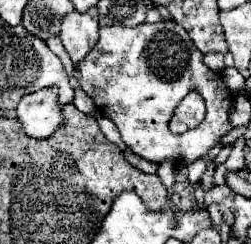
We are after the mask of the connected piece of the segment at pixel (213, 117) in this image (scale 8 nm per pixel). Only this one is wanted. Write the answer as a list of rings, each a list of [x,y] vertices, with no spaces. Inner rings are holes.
[[[173,20],[139,24],[133,28],[99,28],[99,42],[79,62],[79,84],[101,114],[115,122],[123,142],[135,154],[155,164],[173,160],[177,166],[189,166],[199,156],[207,154],[223,134],[233,130],[229,122],[231,92],[221,74],[205,66],[203,54],[193,46],[187,30]],[[191,88],[199,90],[205,98],[205,120],[185,134],[173,134],[169,130],[169,120],[179,100],[183,100]]]

